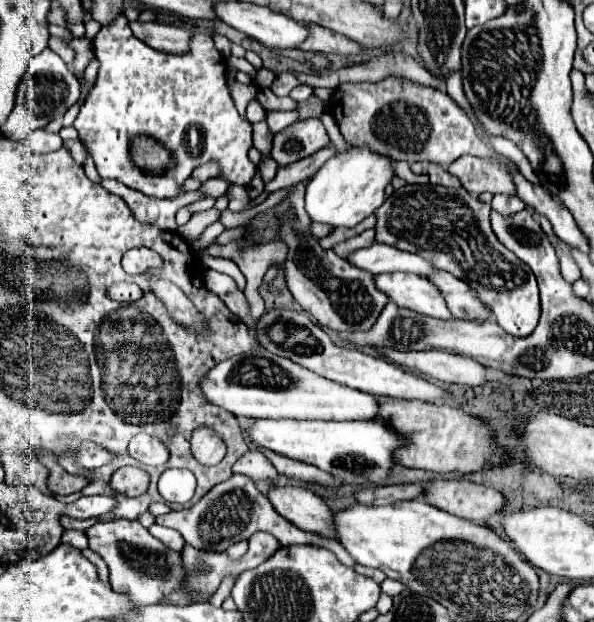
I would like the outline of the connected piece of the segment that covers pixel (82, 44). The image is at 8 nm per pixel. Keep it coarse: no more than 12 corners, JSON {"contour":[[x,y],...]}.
{"contour":[[74,38],[74,68],[84,72],[94,58],[94,46],[86,38]]}

